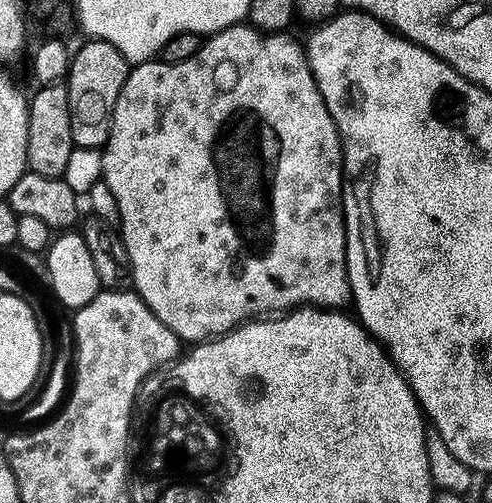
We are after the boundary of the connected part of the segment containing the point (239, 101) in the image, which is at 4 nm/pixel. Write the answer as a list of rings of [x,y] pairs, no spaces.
[[[250,24],[230,26],[221,32],[210,35],[195,55],[189,56],[188,59],[181,60],[179,63],[152,60],[132,65],[128,69],[127,79],[121,88],[121,96],[117,96],[117,104],[113,108],[111,131],[107,137],[107,143],[101,148],[103,155],[103,177],[101,181],[109,184],[109,192],[113,192],[113,197],[117,199],[117,212],[119,213],[117,232],[123,238],[125,252],[129,252],[131,282],[135,293],[141,296],[141,300],[145,300],[145,304],[149,304],[153,316],[157,316],[157,320],[161,320],[161,324],[173,328],[175,335],[184,343],[198,344],[218,338],[220,334],[227,334],[235,327],[243,325],[244,322],[258,320],[264,316],[278,316],[288,310],[298,310],[300,306],[317,306],[324,310],[343,310],[352,305],[351,285],[347,279],[347,224],[343,220],[343,141],[339,139],[339,129],[335,127],[333,116],[329,116],[329,108],[317,88],[317,80],[311,71],[306,49],[300,43],[298,46],[290,38],[291,36],[287,32],[266,34],[256,30]]]

